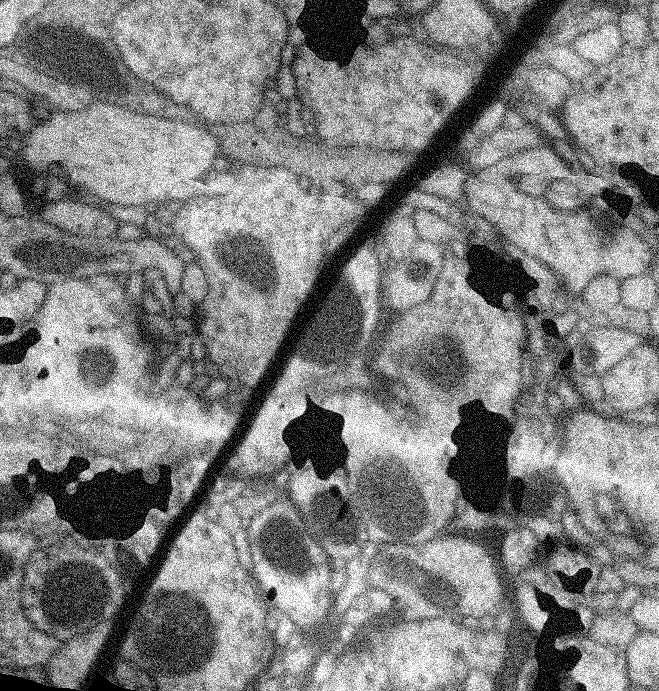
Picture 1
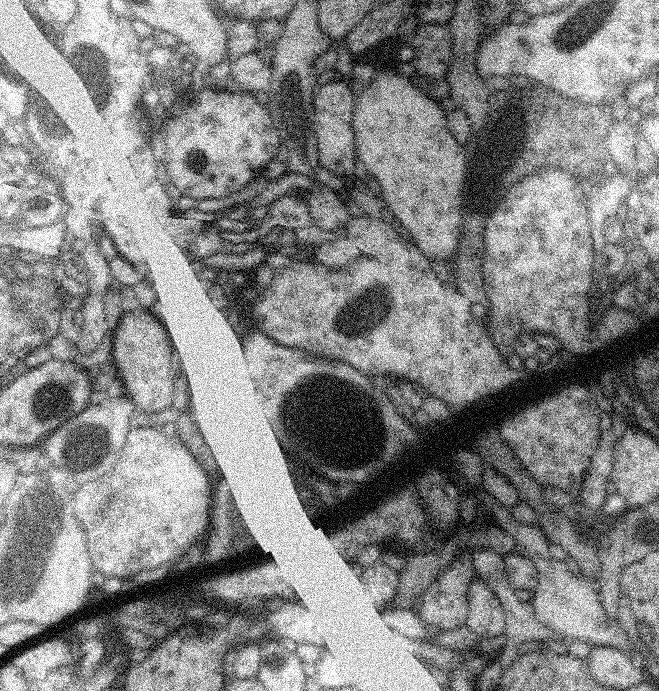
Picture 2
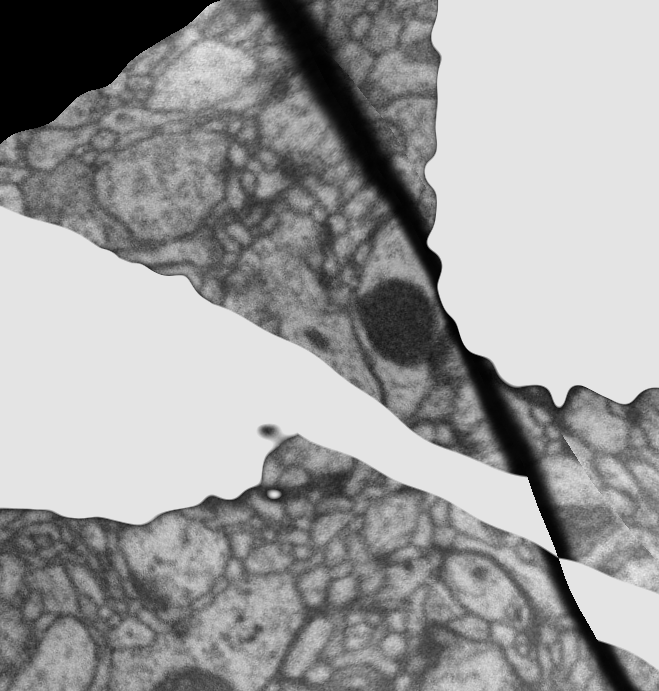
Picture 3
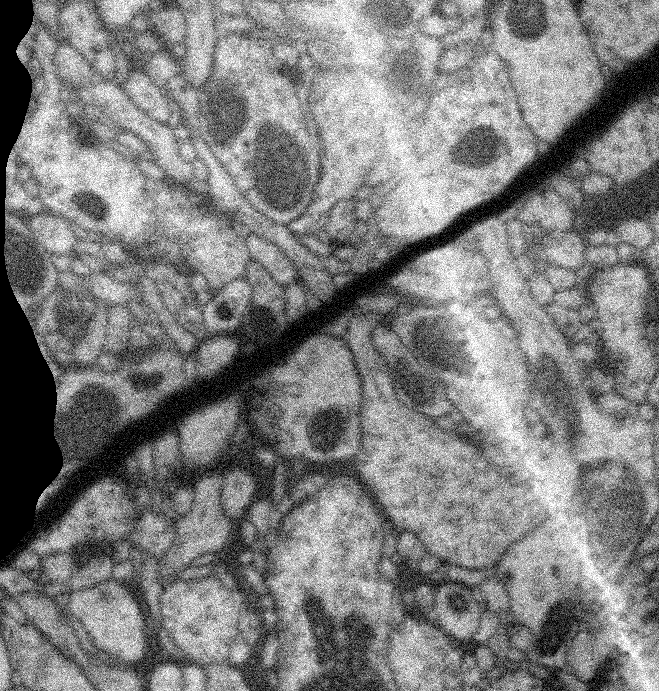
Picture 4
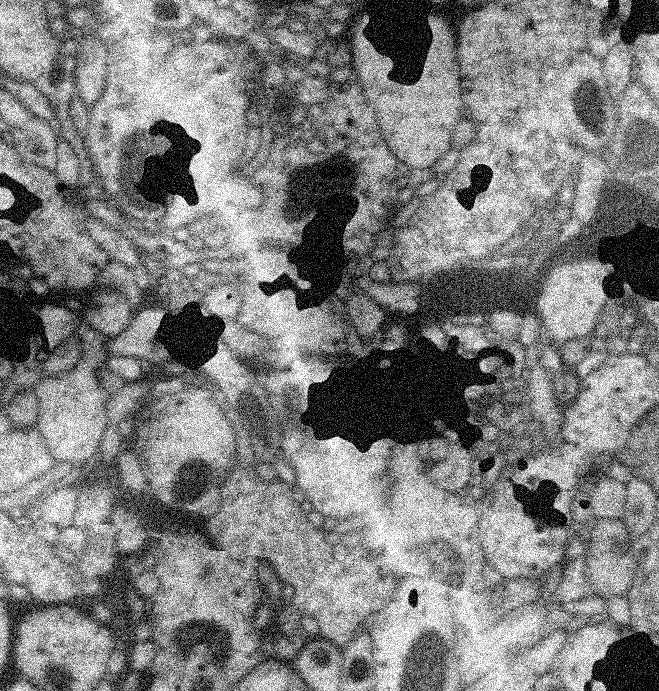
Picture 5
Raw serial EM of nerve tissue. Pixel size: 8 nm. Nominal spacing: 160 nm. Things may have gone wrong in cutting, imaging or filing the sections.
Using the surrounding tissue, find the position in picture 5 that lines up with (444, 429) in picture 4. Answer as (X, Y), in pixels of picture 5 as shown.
(287, 487)

